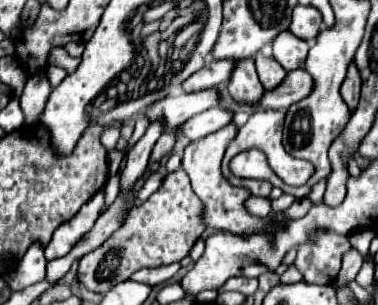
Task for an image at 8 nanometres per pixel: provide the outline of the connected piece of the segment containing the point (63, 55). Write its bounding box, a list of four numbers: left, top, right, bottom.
[48,46,80,72]

